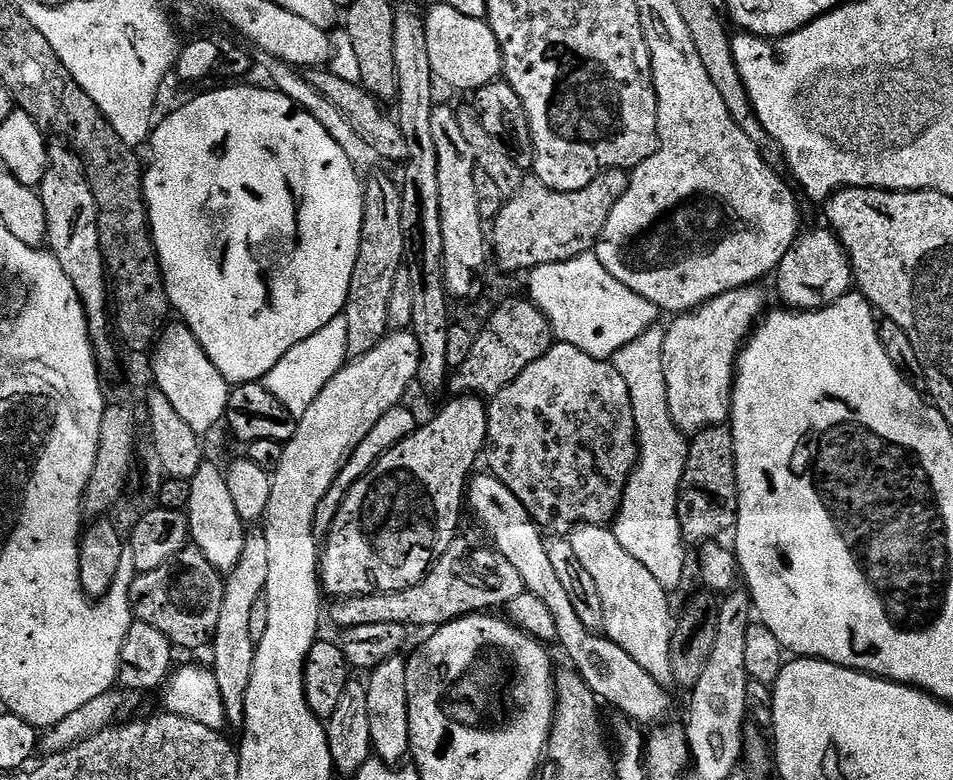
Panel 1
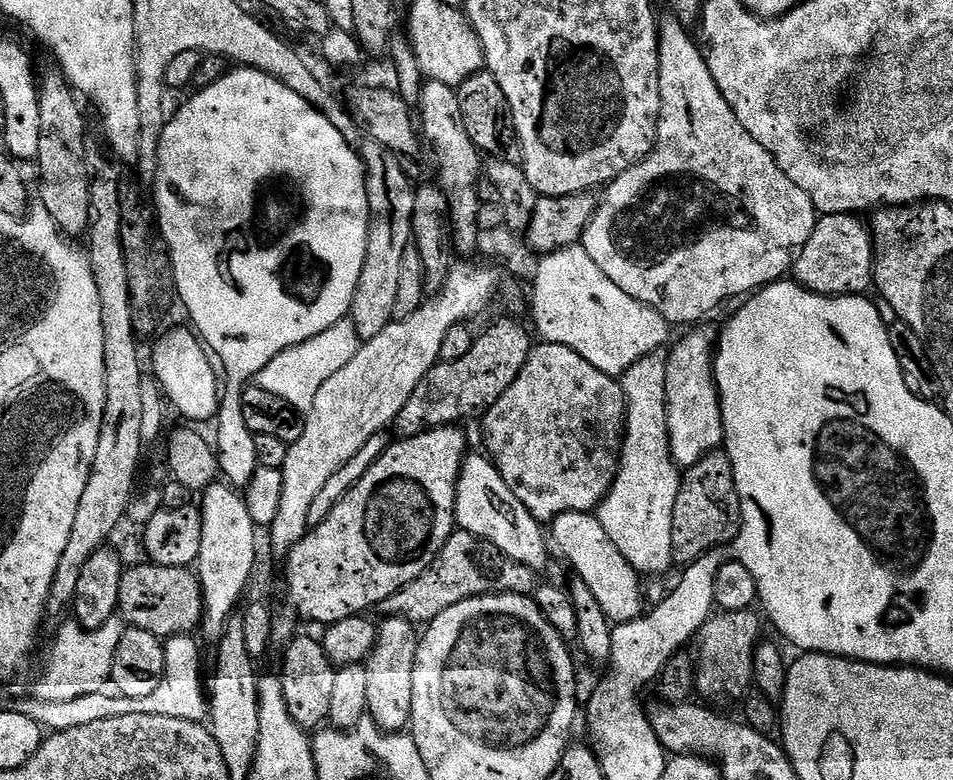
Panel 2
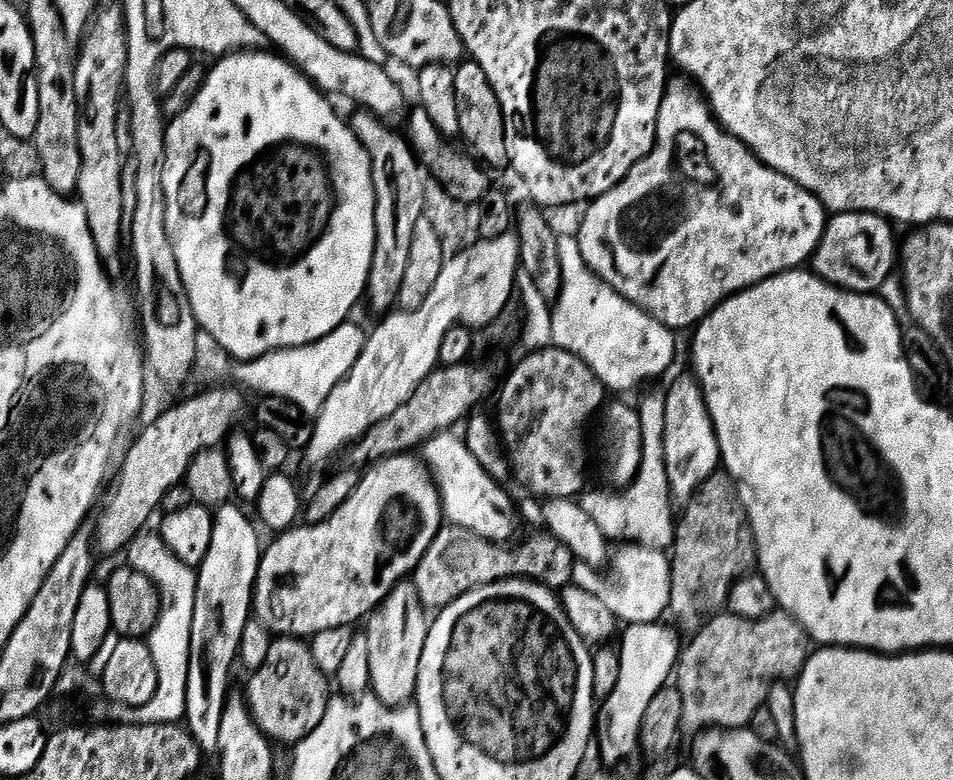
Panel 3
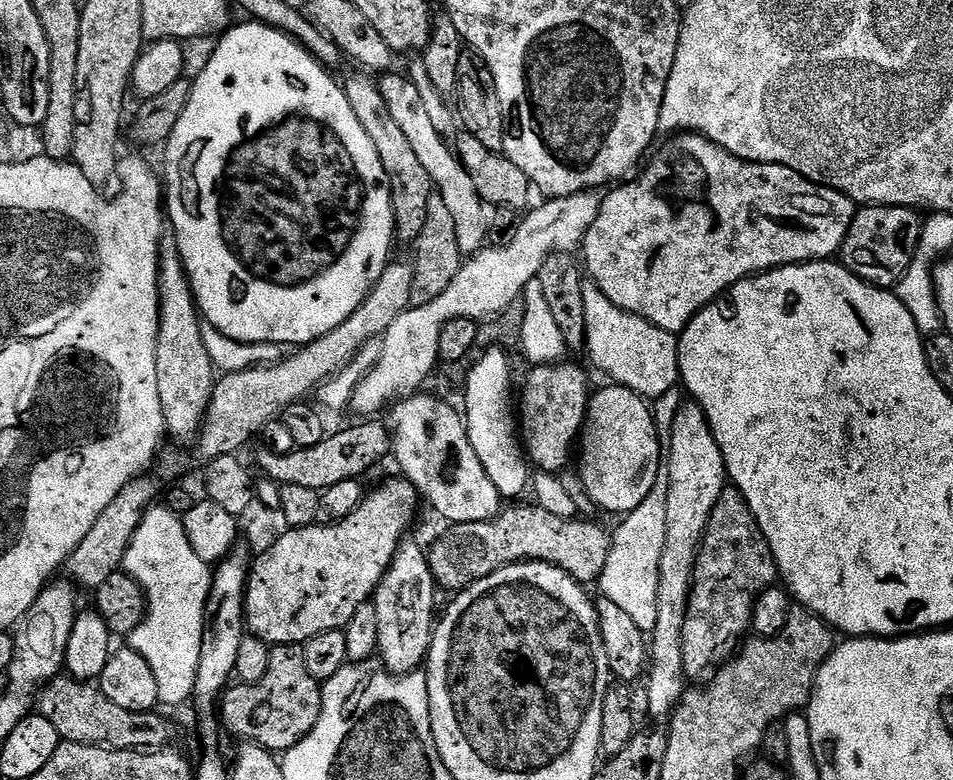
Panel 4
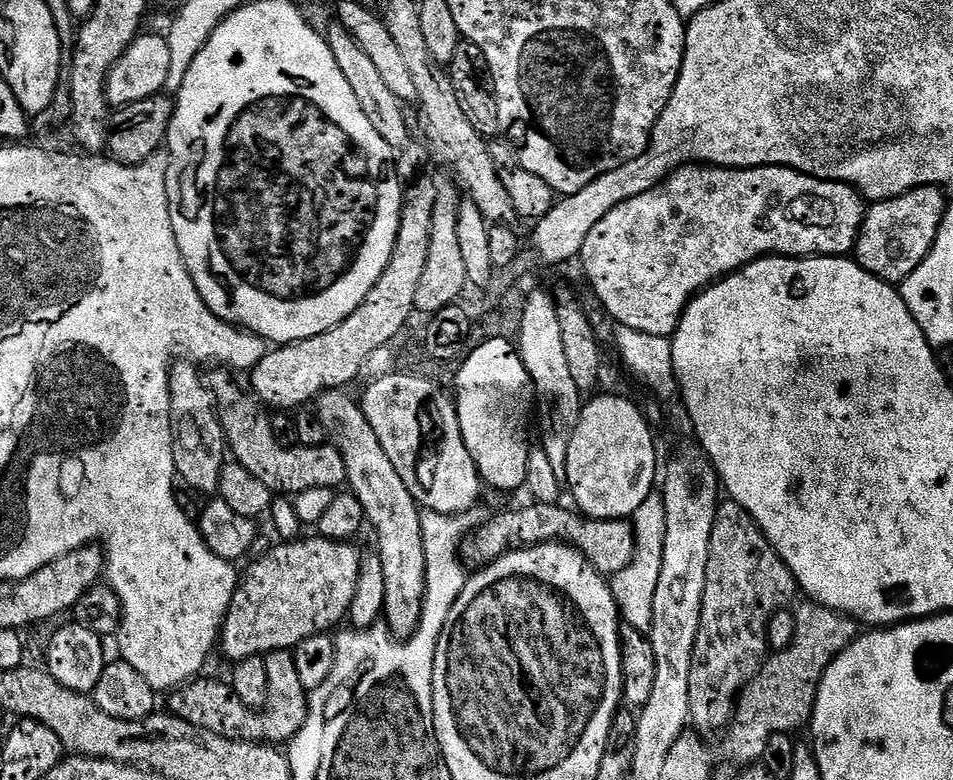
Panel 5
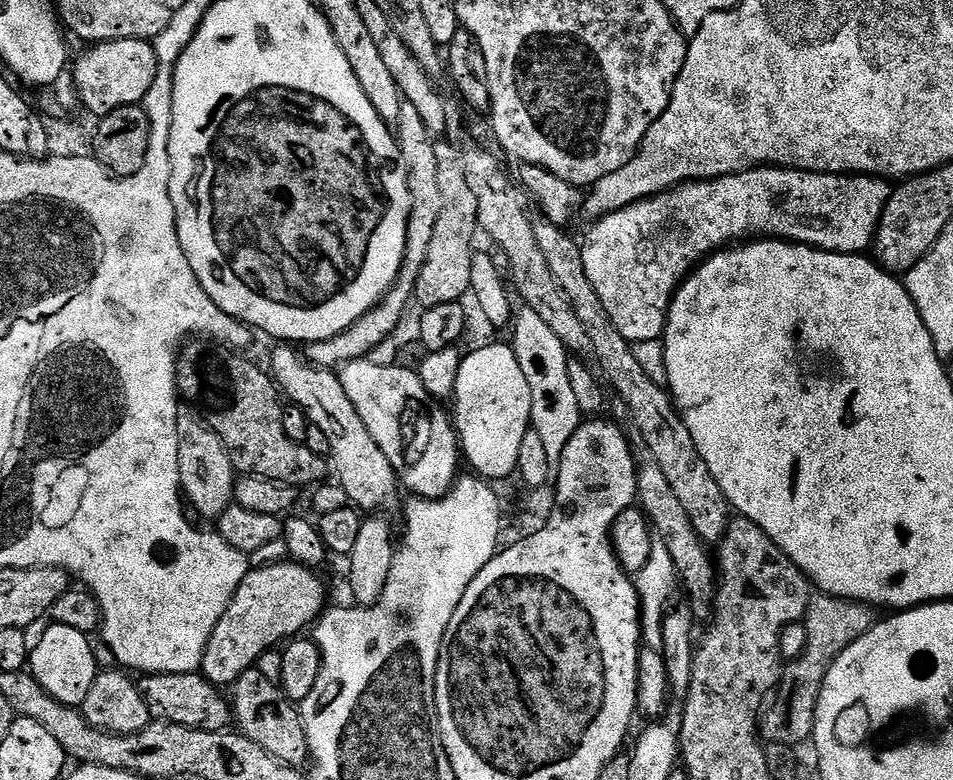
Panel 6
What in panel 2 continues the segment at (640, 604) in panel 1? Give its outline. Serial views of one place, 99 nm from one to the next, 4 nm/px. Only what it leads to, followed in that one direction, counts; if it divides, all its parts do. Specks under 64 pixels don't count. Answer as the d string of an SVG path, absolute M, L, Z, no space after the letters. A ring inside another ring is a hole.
M571 512L562 514L557 520L551 521L550 540L553 545L560 547L560 552L572 563L575 575L598 598L598 606L612 621L613 625L637 620L645 611L644 588L640 585L641 573L637 572L626 558L622 558L622 550L610 542L610 534L602 530L602 522L591 512Z

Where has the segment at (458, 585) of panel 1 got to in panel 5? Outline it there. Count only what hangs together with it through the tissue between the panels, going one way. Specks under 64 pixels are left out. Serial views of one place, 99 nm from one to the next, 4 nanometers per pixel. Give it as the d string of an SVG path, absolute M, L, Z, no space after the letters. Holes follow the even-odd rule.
M532 502L529 505L529 508L520 508L517 512L500 512L489 524L481 523L469 532L460 541L461 564L472 570L479 570L488 567L507 552L559 542L577 548L592 563L594 570L605 578L616 576L622 570L626 570L626 566L630 566L636 549L636 535L627 519L594 520L571 507L563 508L563 503L560 502Z

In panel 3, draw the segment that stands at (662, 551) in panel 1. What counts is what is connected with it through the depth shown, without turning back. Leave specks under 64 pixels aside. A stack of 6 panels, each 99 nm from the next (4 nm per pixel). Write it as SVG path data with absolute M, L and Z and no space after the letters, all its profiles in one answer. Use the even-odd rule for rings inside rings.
M663 387L656 388L646 393L638 403L642 422L642 462L632 483L616 490L613 496L603 496L591 490L583 493L582 507L610 542L627 542L641 544L644 548L668 550L675 541L677 521L674 516L672 520L674 501L664 461L667 397Z

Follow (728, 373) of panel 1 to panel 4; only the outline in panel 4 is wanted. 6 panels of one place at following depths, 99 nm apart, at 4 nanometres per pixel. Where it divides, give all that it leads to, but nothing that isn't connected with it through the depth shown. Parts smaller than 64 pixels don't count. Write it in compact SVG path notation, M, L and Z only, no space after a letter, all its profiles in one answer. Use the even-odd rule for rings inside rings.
M688 402L685 408L676 412L672 420L672 429L666 432L666 471L670 474L670 494L666 498L666 546L660 563L660 582L658 584L658 622L650 633L650 667L646 672L648 680L648 712L652 716L671 717L676 705L684 697L686 677L682 662L682 626L686 626L688 599L692 589L692 575L696 569L696 556L700 553L700 543L704 541L704 531L710 514L721 503L720 495L724 492L724 459L722 450L708 425L706 414L700 405Z

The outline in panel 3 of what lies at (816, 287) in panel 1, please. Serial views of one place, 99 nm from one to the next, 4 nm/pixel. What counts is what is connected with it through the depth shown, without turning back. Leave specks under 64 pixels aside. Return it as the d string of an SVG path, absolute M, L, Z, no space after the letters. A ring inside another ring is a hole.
M838 212L829 219L826 230L822 234L822 242L811 258L810 268L828 284L836 288L844 288L847 292L876 294L887 278L893 275L892 267L898 264L898 240L892 233L893 225L884 217L869 212Z

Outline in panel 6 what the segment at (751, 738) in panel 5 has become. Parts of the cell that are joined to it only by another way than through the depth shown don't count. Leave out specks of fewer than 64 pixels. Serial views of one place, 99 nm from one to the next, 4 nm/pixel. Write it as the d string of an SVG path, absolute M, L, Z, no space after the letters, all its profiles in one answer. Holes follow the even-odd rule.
M816 594L808 603L802 623L806 626L806 650L802 650L796 660L787 661L774 699L767 705L758 729L759 735L768 744L801 746L812 740L818 698L830 666L834 666L838 654L842 654L846 646L862 638L862 634L869 632L878 623L878 616L869 605L859 604L856 600Z

